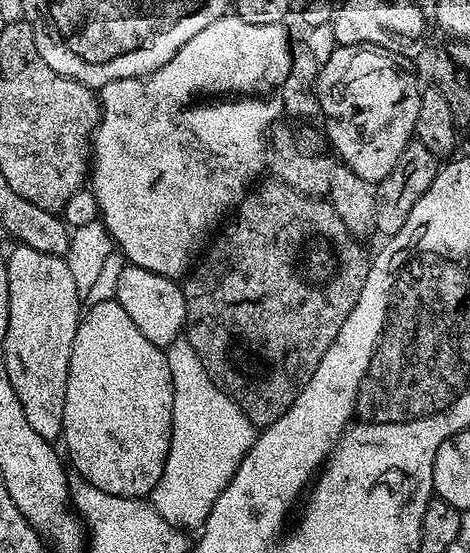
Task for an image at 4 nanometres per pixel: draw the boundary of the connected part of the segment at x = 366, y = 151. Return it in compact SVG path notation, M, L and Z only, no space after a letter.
M343 44L333 50L335 52L327 60L321 61L316 85L320 112L326 115L324 136L345 167L351 168L356 174L360 174L360 178L377 186L384 178L388 178L388 174L392 174L392 166L400 162L400 154L404 154L404 150L412 142L422 88L410 65L413 64L411 57L369 44Z

